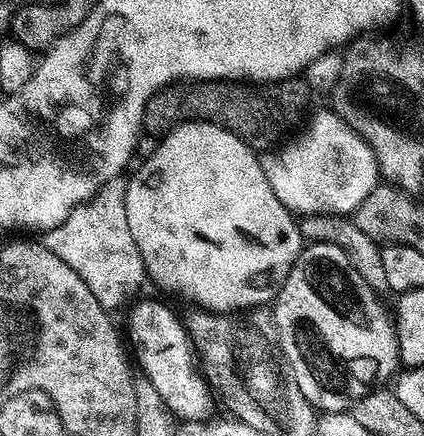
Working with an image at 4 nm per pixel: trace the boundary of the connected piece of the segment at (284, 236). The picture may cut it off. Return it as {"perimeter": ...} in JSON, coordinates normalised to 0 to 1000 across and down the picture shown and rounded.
{"perimeter":[[[453,278],[392,305],[373,321],[366,351],[354,362],[335,367],[325,378],[325,388],[314,397],[314,408],[307,404],[300,415],[295,461],[300,514],[307,521],[311,569],[328,599],[328,587],[333,587],[333,599],[342,606],[354,640],[384,670],[410,672],[413,679],[448,690],[455,704],[472,704],[495,718],[554,718],[632,702],[651,683],[663,651],[672,647],[686,612],[700,601],[715,555],[700,518],[703,500],[684,489],[677,475],[667,475],[667,466],[658,466],[658,456],[649,456],[649,438],[639,438],[639,420],[630,420],[630,401],[620,401],[613,358],[592,337],[583,337],[583,328],[573,328],[573,319],[545,310],[545,300],[535,300],[526,291],[507,291],[498,282]]]}

